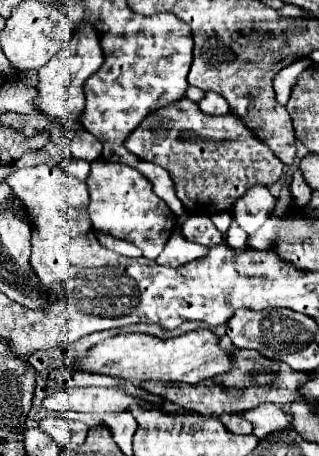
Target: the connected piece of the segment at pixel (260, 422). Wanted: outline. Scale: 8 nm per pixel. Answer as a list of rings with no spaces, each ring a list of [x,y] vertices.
[[[261,404],[261,406],[253,408],[253,410],[247,410],[245,418],[253,424],[253,434],[259,440],[265,440],[273,432],[285,430],[291,424],[287,414],[275,404]]]

